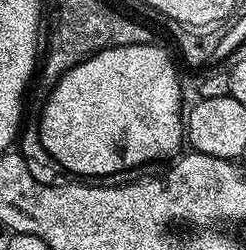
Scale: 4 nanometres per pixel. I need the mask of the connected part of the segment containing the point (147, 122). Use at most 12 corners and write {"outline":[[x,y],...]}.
{"outline":[[156,43],[66,71],[38,122],[80,179],[171,158],[180,81]]}

